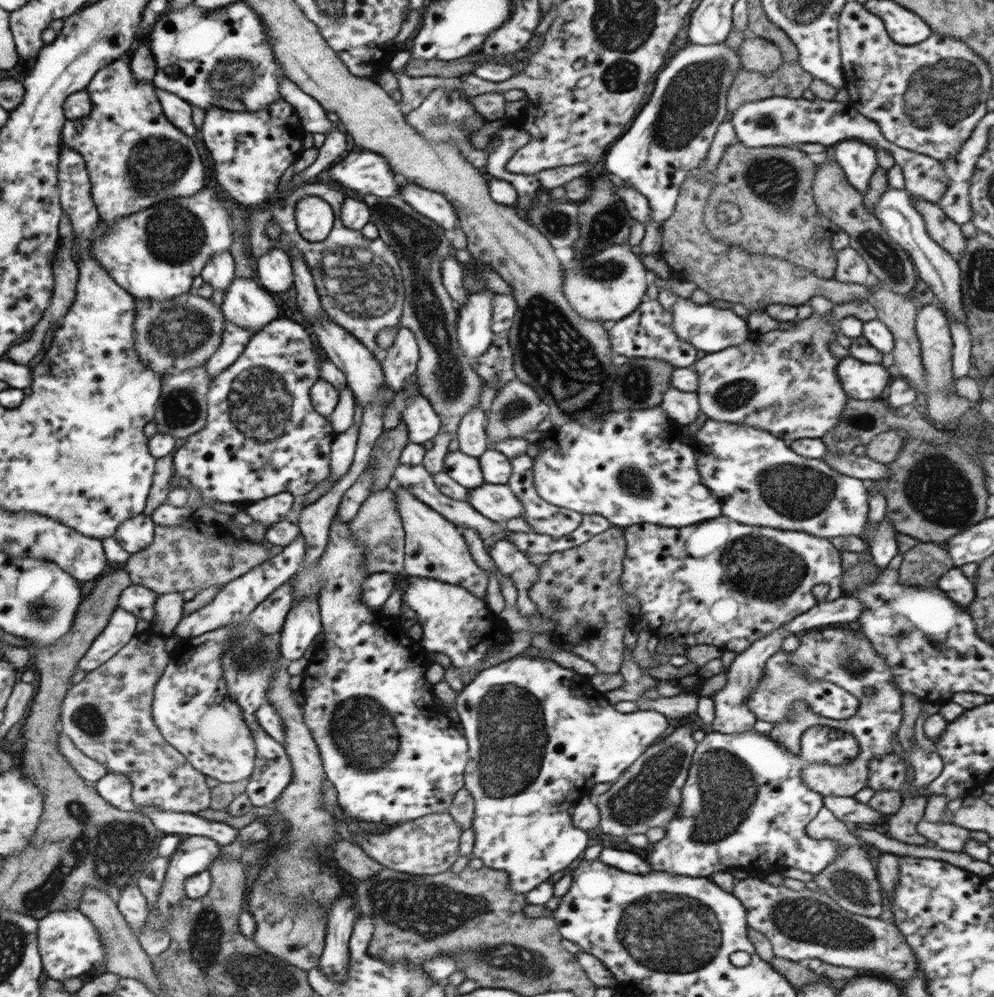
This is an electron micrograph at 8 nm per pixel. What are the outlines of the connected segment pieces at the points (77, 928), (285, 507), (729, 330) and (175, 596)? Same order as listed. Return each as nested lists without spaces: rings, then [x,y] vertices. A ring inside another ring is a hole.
[[[79,909],[51,912],[39,919],[39,926],[39,949],[49,978],[63,981],[82,976],[82,974],[95,978],[107,972],[103,964],[105,948],[101,934]]]
[[[281,492],[258,503],[251,503],[243,509],[253,518],[253,522],[260,522],[270,528],[277,522],[284,521],[294,502],[294,495]]]
[[[678,298],[672,308],[672,330],[684,342],[689,342],[697,350],[713,353],[725,348],[746,342],[750,333],[745,316],[737,315],[734,311],[714,308],[710,304],[694,304],[692,300]]]
[[[169,592],[159,595],[155,602],[155,619],[152,630],[161,632],[161,635],[173,637],[173,630],[182,620],[184,598],[182,592]]]

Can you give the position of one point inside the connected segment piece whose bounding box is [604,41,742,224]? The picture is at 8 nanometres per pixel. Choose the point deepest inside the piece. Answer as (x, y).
(670, 137)

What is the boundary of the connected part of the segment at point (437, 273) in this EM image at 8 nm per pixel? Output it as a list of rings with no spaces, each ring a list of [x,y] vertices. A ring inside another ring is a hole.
[[[363,195],[364,203],[370,209],[370,223],[376,225],[379,238],[386,243],[397,258],[403,278],[403,311],[394,328],[382,328],[376,334],[376,343],[389,348],[399,328],[409,328],[419,346],[417,375],[421,394],[428,399],[434,412],[441,418],[441,427],[433,439],[434,446],[426,450],[422,466],[430,475],[443,470],[443,462],[449,453],[448,447],[457,438],[457,428],[465,414],[472,407],[480,407],[482,378],[473,369],[473,364],[462,352],[457,339],[458,308],[452,303],[442,280],[442,261],[453,254],[450,233],[441,228],[412,206],[398,197]]]

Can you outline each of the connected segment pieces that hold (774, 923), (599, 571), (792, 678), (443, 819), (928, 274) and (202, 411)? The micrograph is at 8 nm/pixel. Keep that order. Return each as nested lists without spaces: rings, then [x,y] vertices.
[[[746,875],[737,880],[732,894],[746,909],[747,927],[764,933],[778,958],[803,963],[810,958],[819,958],[823,963],[853,968],[863,974],[898,980],[918,975],[927,981],[911,946],[893,922],[851,914],[811,885],[796,891]]]
[[[611,526],[608,530],[592,536],[590,540],[563,551],[552,552],[539,566],[536,584],[529,590],[530,600],[545,619],[552,619],[556,628],[550,634],[562,652],[570,652],[596,666],[598,673],[616,674],[624,660],[624,630],[640,621],[640,602],[624,592],[619,583],[623,573],[626,543],[623,528]]]
[[[780,650],[768,659],[766,665],[764,665],[764,675],[762,675],[760,683],[756,685],[756,689],[749,692],[748,699],[746,699],[748,710],[754,714],[757,720],[772,724],[788,722],[791,719],[792,706],[798,700],[804,702],[810,708],[810,712],[814,712],[816,716],[838,722],[845,722],[857,713],[859,702],[853,694],[828,681],[808,679],[804,671],[794,669],[794,665],[792,665],[792,659],[794,658],[795,652],[790,653]]]
[[[444,811],[398,823],[395,828],[378,834],[365,832],[366,840],[359,846],[386,869],[413,875],[435,875],[450,869],[459,859],[459,840],[462,833],[461,826],[449,811]]]
[[[888,188],[884,192],[884,196],[880,196],[880,202],[876,205],[873,212],[882,224],[884,231],[888,233],[888,237],[900,245],[906,252],[910,253],[913,263],[918,272],[919,282],[926,283],[936,296],[936,303],[942,304],[942,309],[946,316],[951,316],[953,320],[965,322],[967,320],[964,308],[962,308],[961,289],[961,268],[959,261],[945,251],[940,245],[928,235],[925,228],[923,216],[916,211],[913,206],[914,199],[904,190],[896,190],[896,188]]]
[[[205,364],[164,377],[153,418],[157,432],[176,439],[186,439],[196,434],[196,430],[202,430],[207,417],[207,392],[211,380],[212,378],[206,372]]]

